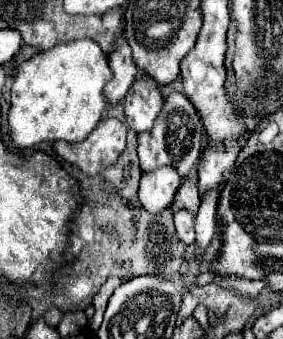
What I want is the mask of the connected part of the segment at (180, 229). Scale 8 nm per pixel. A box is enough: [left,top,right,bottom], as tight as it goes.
[175,210,195,244]

